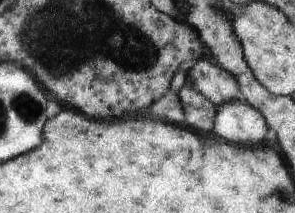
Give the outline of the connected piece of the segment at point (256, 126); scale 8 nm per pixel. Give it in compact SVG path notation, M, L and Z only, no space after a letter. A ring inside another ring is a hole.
M241 97L220 105L214 120L214 132L218 136L244 146L262 142L270 129L262 113Z

